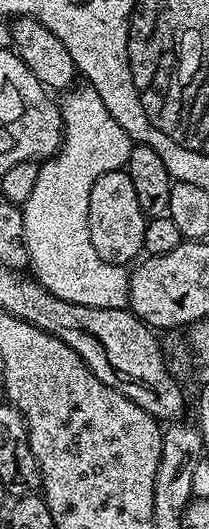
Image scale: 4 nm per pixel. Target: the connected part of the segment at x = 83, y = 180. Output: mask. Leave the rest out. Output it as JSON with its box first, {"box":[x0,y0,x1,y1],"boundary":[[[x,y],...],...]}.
{"box":[21,85,133,309],"boundary":[[[79,85],[66,92],[62,100],[63,144],[59,152],[40,166],[33,193],[21,204],[23,213],[23,244],[27,247],[27,262],[30,274],[53,297],[69,301],[73,305],[89,305],[101,309],[127,307],[131,276],[126,266],[97,257],[93,249],[93,237],[89,237],[89,193],[97,185],[97,177],[105,173],[122,171],[127,166],[127,158],[133,146],[132,139],[113,121],[113,113],[105,109],[105,101],[89,85]]]}

